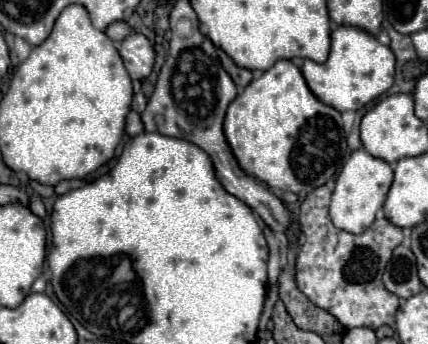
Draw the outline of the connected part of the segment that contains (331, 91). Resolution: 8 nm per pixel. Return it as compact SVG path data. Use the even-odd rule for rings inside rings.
M337 27L331 33L331 53L325 63L305 59L301 69L313 95L337 111L357 111L383 95L395 81L395 55L371 33L357 27Z

